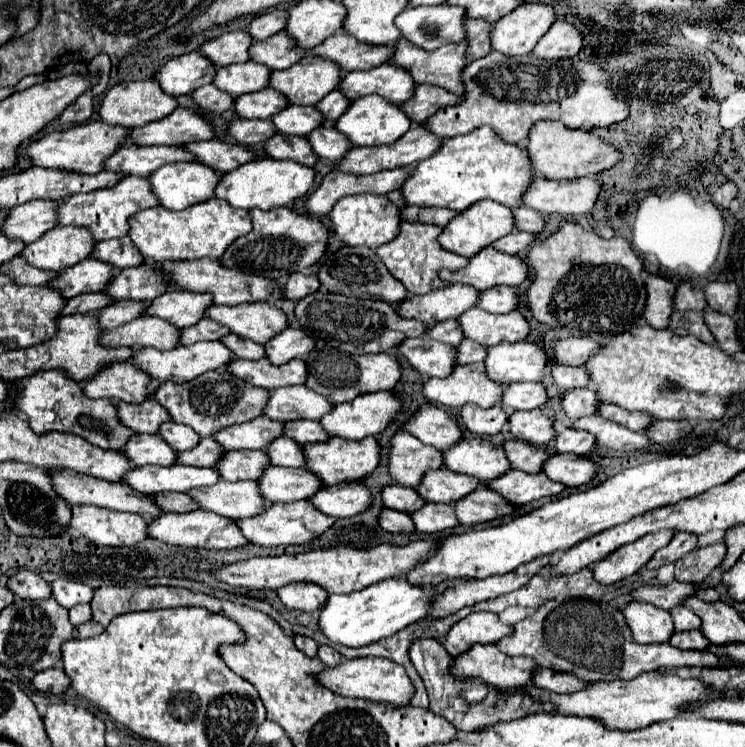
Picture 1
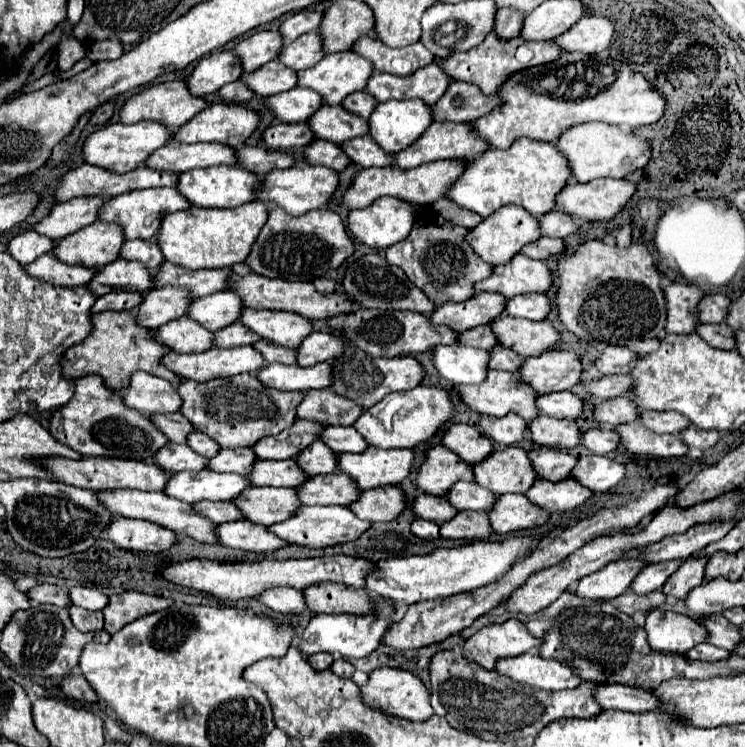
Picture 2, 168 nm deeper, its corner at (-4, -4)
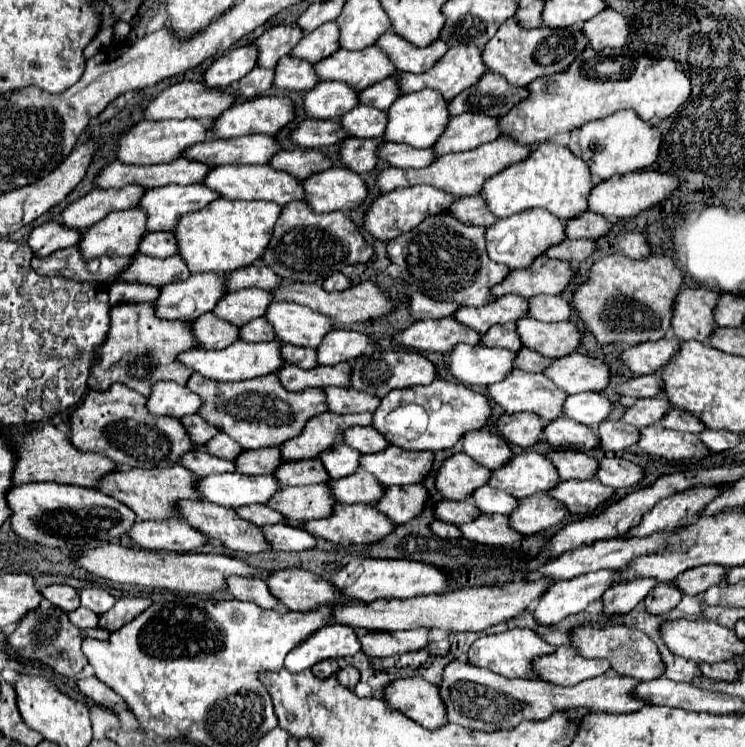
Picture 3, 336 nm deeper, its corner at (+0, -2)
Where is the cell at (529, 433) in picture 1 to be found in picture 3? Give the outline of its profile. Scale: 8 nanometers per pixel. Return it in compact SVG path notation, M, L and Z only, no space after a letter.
M561 416L557 420L551 420L543 428L543 436L555 448L569 448L569 450L589 452L589 450L599 446L597 436L587 426L583 426L583 424L579 424L571 418L565 418L565 416Z

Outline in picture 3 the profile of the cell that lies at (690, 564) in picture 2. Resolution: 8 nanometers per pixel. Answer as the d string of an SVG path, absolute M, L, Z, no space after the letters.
M659 582L651 596L645 598L645 608L651 614L665 614L671 608L675 608L683 598L683 592L675 586L675 582Z

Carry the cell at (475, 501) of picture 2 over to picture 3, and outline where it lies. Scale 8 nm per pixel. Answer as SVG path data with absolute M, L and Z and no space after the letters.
M481 486L473 492L473 498L475 498L475 504L481 512L487 512L487 514L509 514L509 510L513 510L515 506L515 498L505 494L503 490L493 490L491 486Z

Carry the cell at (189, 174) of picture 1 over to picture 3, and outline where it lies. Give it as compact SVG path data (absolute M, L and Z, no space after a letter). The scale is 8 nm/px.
M229 164L229 166L215 166L207 172L207 176L201 182L221 198L229 200L269 200L279 206L291 202L291 200L303 200L303 190L301 182L293 178L291 174L285 174L281 170L273 170L269 166L239 166L239 164Z

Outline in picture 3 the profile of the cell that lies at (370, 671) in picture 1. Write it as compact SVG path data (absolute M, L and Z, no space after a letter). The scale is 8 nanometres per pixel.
M415 676L393 680L385 686L383 698L393 710L403 712L407 718L429 730L447 724L445 706L437 694L437 686L423 678Z

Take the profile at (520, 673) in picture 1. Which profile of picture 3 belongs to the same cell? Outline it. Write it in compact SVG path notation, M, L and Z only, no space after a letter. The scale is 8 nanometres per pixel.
M559 646L553 654L537 656L533 660L533 672L551 684L575 686L587 678L595 678L609 670L609 662L581 658L575 650Z

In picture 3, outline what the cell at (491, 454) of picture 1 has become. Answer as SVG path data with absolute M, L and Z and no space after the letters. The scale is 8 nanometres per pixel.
M539 452L515 454L501 468L491 470L489 486L505 490L513 498L525 498L529 494L547 492L559 482L553 464Z

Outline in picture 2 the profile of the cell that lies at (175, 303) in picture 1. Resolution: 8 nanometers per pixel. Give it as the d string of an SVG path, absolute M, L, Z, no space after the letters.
M225 290L225 292L213 294L213 296L193 300L193 304L189 308L189 318L197 320L199 324L203 324L211 332L215 332L217 328L225 328L229 324L239 322L241 312L243 312L241 298L235 292Z

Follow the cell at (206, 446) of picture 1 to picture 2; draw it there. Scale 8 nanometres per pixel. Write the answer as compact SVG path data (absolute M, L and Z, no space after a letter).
M251 448L221 450L215 458L209 460L209 468L215 472L249 474L249 468L253 468L253 460L257 460L257 454Z

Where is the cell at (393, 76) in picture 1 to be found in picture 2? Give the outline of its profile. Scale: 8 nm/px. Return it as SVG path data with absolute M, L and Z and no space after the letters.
M429 64L427 68L419 68L411 76L393 76L375 72L367 82L367 92L371 92L377 102L385 100L407 100L407 98L421 98L427 104L435 104L445 88L451 84L449 76L437 68L437 64Z

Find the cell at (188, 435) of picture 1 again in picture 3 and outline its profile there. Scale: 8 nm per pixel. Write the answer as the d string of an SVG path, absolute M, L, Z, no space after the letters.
M217 434L213 436L207 444L205 450L217 458L225 458L225 460L233 460L237 458L237 454L241 454L241 446L237 446L237 442L233 442L229 436L225 434Z

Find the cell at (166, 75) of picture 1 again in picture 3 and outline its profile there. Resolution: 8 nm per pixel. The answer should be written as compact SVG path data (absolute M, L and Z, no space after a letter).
M253 44L229 50L227 54L219 56L211 68L207 68L203 82L207 88L227 88L229 84L241 80L249 70L255 68L257 62L257 48Z

